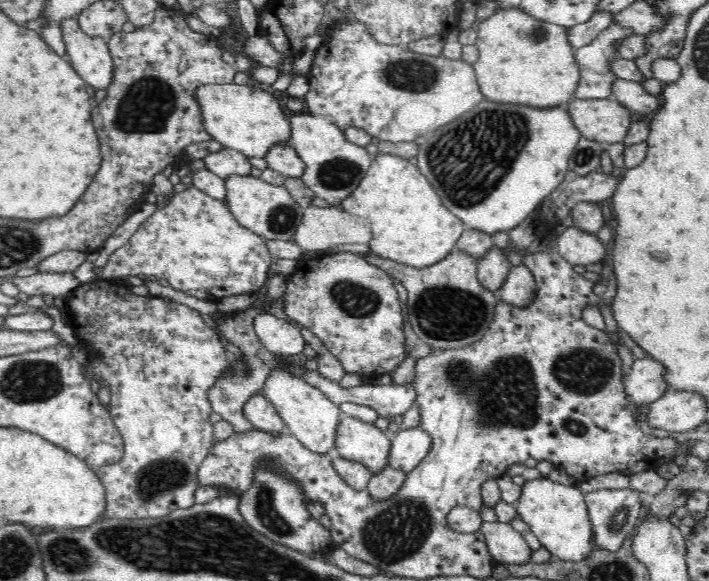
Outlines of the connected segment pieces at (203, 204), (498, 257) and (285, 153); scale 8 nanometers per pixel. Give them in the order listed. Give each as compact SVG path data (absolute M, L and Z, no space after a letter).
M184 186L184 192L178 192L174 196L174 200L164 206L162 210L158 210L152 218L148 218L139 228L136 234L132 234L132 238L128 240L123 246L116 249L110 256L102 271L102 276L109 277L110 280L125 280L126 276L138 276L147 278L162 278L162 280L168 280L169 285L178 290L178 292L184 292L188 296L193 296L198 300L204 300L208 302L216 303L218 300L232 296L233 294L252 294L253 292L259 292L268 288L268 283L266 282L266 276L268 276L268 268L272 264L273 256L268 252L268 247L266 247L265 240L260 236L257 236L254 232L251 232L248 228L242 226L238 223L238 220L234 218L234 215L230 214L227 210L227 204L223 201L218 201L213 197L204 194L204 192L196 189L194 186Z
M493 246L479 261L476 279L486 290L498 294L510 272L511 258L504 255L502 249Z
M290 143L276 144L268 150L268 154L264 159L269 165L269 168L278 172L286 179L302 179L305 167L302 160L296 153L296 149Z

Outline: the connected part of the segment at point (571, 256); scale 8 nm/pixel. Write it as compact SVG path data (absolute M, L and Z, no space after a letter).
M571 227L556 238L558 254L573 266L596 264L606 256L606 248L596 235Z

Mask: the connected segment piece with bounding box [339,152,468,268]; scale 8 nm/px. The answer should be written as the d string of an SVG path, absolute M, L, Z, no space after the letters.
M378 152L374 156L363 182L359 184L358 189L349 198L340 202L339 208L353 213L359 218L366 218L364 222L370 224L372 237L368 245L378 257L414 268L426 268L427 265L432 265L454 252L454 244L468 229L440 204L440 199L434 188L431 187L431 184L426 184L426 180L422 180L422 176L418 176L418 169L412 161L393 154Z

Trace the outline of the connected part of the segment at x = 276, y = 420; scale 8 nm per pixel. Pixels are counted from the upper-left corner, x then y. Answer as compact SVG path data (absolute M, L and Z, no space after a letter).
M254 394L248 397L241 410L243 418L258 430L276 434L286 433L282 417L264 395Z

